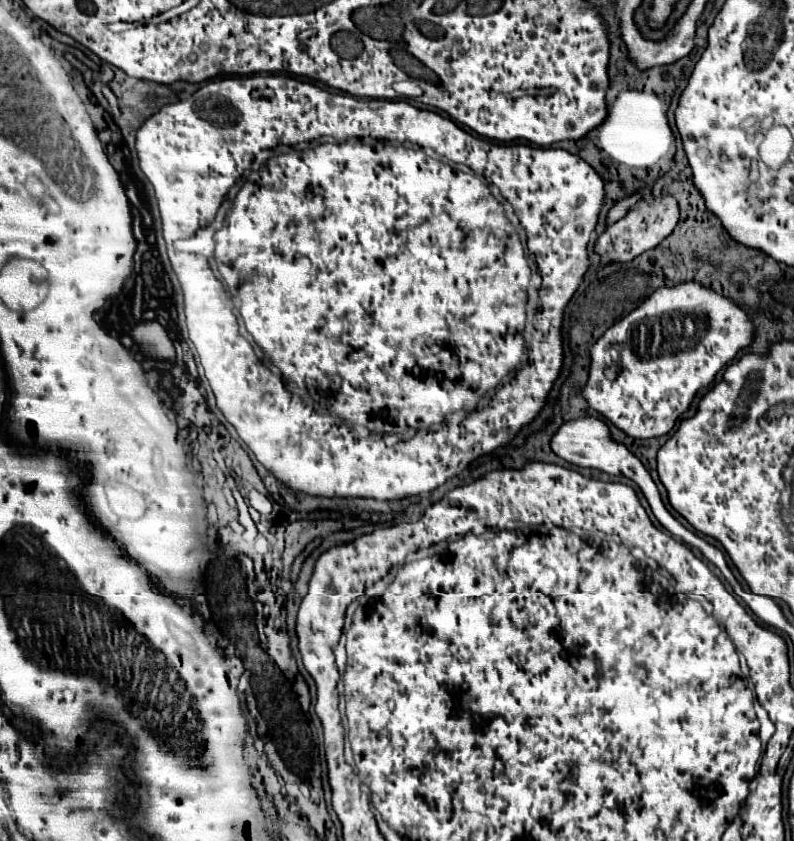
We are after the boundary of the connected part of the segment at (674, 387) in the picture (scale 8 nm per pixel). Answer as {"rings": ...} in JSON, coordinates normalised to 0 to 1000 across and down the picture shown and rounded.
{"rings":[[[870,333],[870,335],[858,335],[858,338],[850,338],[850,340],[843,340],[843,342],[827,342],[810,361],[805,361],[805,364],[802,364],[797,371],[792,371],[785,380],[780,380],[777,385],[772,385],[772,388],[747,409],[747,414],[744,414],[742,452],[739,452],[737,461],[732,464],[732,468],[734,468],[734,473],[739,476],[739,480],[742,480],[749,490],[754,490],[759,497],[764,497],[772,507],[777,507],[777,509],[780,509],[782,514],[787,514],[790,518],[795,518],[795,521],[807,521],[807,523],[812,523],[812,521],[827,521],[827,518],[835,518],[835,516],[845,514],[845,509],[850,507],[850,502],[870,485],[870,478],[873,478],[873,473],[878,471],[878,466],[880,466],[883,461],[890,461],[890,459],[901,452],[903,442],[906,442],[913,433],[918,433],[918,430],[928,423],[931,416],[943,414],[943,411],[948,409],[948,402],[951,402],[951,385],[948,385],[948,380],[943,378],[943,373],[941,373],[933,364],[928,364],[921,354],[916,354],[916,352],[911,352],[911,350],[903,350],[901,345],[885,340],[883,335]]]}

